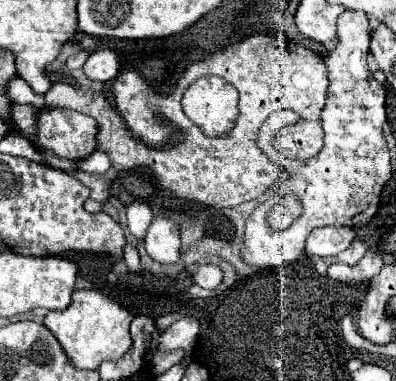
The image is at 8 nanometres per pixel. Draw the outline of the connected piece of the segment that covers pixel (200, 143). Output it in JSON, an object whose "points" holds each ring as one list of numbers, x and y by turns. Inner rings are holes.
{"points":[[255,33,253,36,247,36,247,38,239,40,239,42,235,42,235,44,229,44,229,46,217,48,217,50,209,52,209,54,207,54,207,58,203,58,203,60,199,60,199,62,193,62,193,64,189,64,189,66,185,68,183,76,179,78,179,82,177,82,175,90,173,90,171,94,159,94,159,100,167,100,167,120,169,120,169,122,171,122,171,124,173,124,173,126,181,132,181,138,179,138,179,142,177,142,175,146,169,146,169,148,147,148,143,142,135,140,135,138,131,136,131,132,127,130,125,122,115,110,115,107,103,98,103,94,101,94,101,92,95,92,95,90,91,90,91,88,83,92,83,90,79,90,79,88,73,88,73,86,71,86,71,84,67,84,67,82,55,82,55,84,47,90,47,94,45,94,45,106,43,106,43,110,53,110,53,108,73,108,73,110,83,112,83,114,87,114,87,116,91,116,91,118,97,118,97,124,99,124,99,134,97,134,97,150,101,150,101,152,105,152,105,154,109,156,111,166,113,166,115,170,119,170,119,172,125,172,125,170,135,170,135,168,139,168,139,166,149,168,149,170,151,170,151,174,155,176,157,188,159,188,159,190,163,190,163,192,169,192,175,200,187,200,187,202,199,202,199,204,207,204,207,206,215,206,215,208,227,208,227,206,237,206,237,204,243,204,243,202,255,200,255,198,259,198,259,196,263,196,265,192,270,191,269,199,267,199,266,202,271,202,271,204,273,204,273,208,275,208,279,202,283,202,285,198,289,198,289,196,291,196,291,198,295,198,295,200,299,202,299,206,301,206,301,194,303,194,303,192,315,192,315,186,313,186,313,182,303,182,303,180,307,179,296,179,296,177,291,177,291,158,287,158,287,156,285,156,285,132,287,132,287,128,289,128,289,126,299,124,301,114,319,114,319,124,321,124,320,115,326,103,327,88,329,88,329,76,327,76,327,66,325,66,323,56,319,56,319,54,315,54,315,52,311,52,309,48,303,48,303,46,291,46,291,48,289,48,289,42,285,42,285,40,279,40,279,42,275,40,275,42,273,42,273,36,259,36,259,34],[201,76,221,76,221,78,225,78,229,84,233,84,233,86,237,88,237,92,239,92,239,118,237,118,237,122,235,122,235,128,231,128,231,132,229,132,227,136,209,138,209,136,201,134,201,130,199,130,195,124,191,124,191,122,189,122,189,118,185,116,185,112,183,112,183,108,181,108,181,96,183,96,183,92,187,90,187,86,189,86,191,82,195,82,195,80,197,80,197,78,201,78],[265,128,271,128,271,132,275,134,275,136,273,136,273,146,275,146,275,148,277,148,277,152,283,156,283,162,285,162,285,164,279,164,279,162,269,160,269,158,267,158,267,154,261,150,261,144,259,144,259,134,261,134]]}

